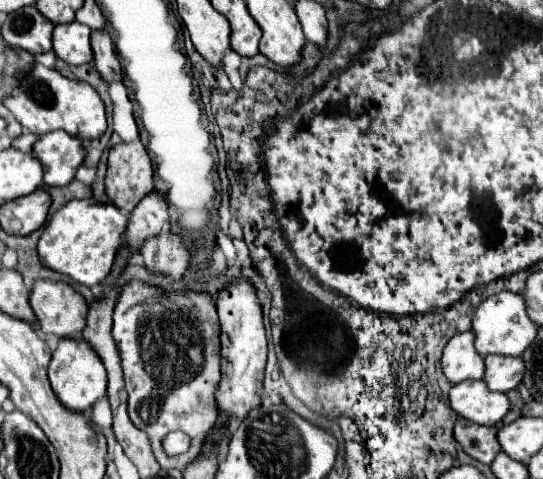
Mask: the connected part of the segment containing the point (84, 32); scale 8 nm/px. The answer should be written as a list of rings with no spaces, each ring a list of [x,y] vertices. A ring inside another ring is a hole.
[[[78,22],[58,24],[54,28],[54,52],[66,64],[88,64],[94,60],[90,48],[90,28]]]

